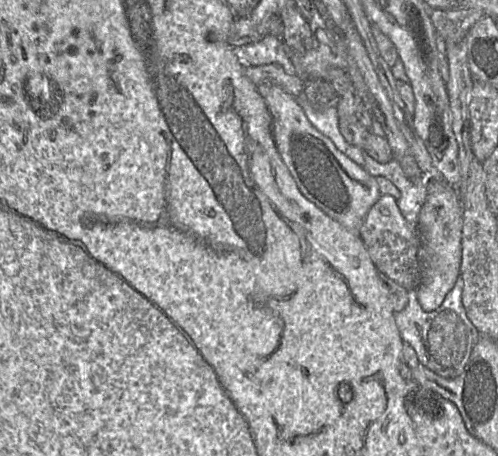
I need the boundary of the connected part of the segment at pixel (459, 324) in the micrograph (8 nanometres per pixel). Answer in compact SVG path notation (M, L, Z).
M460 274L452 290L434 311L426 312L421 308L415 290L408 292L406 307L394 314L402 340L414 349L419 363L437 375L448 379L455 378L463 372L480 338L479 331L466 314L462 294L463 278Z

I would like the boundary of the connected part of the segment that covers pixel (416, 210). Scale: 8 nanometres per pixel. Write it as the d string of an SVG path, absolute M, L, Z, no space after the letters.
M363 152L363 158L366 172L375 178L384 177L397 187L400 191L400 198L396 200L398 208L406 221L418 229L419 214L427 195L426 176L412 180L395 158L388 163L380 163L366 152Z

